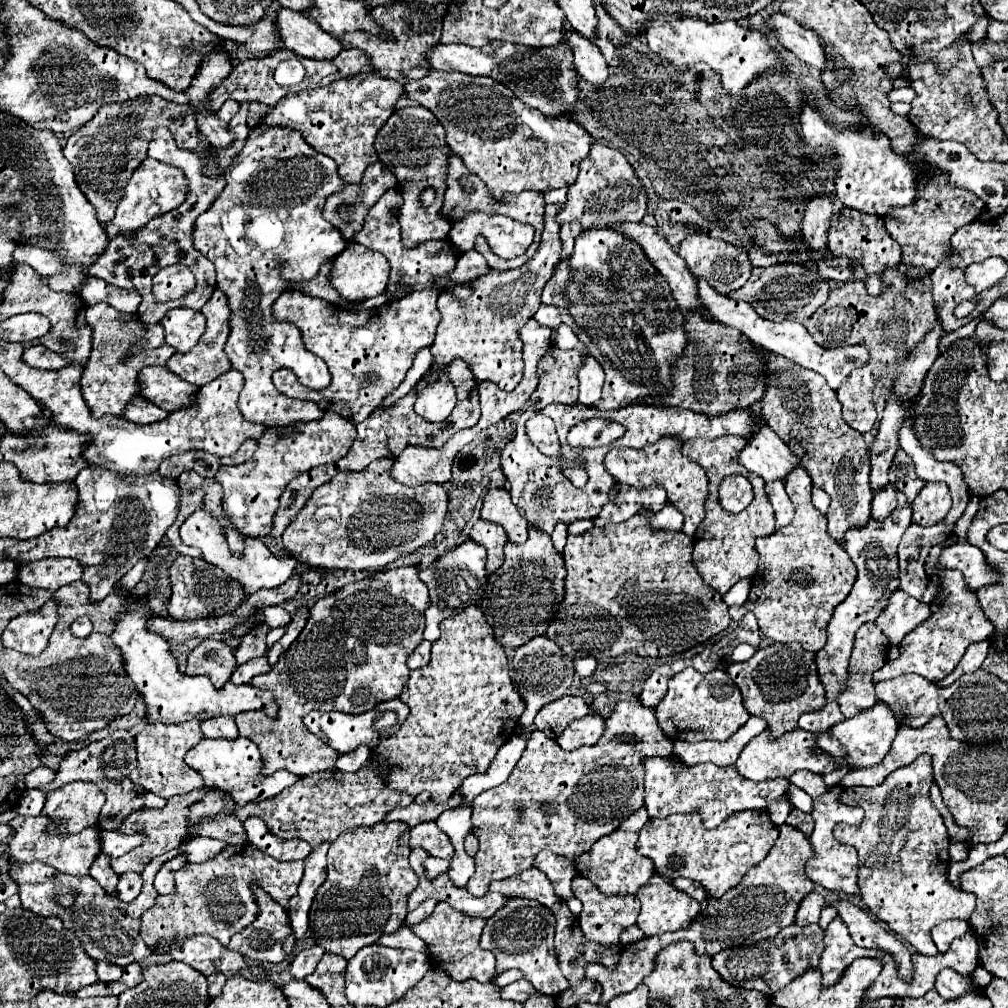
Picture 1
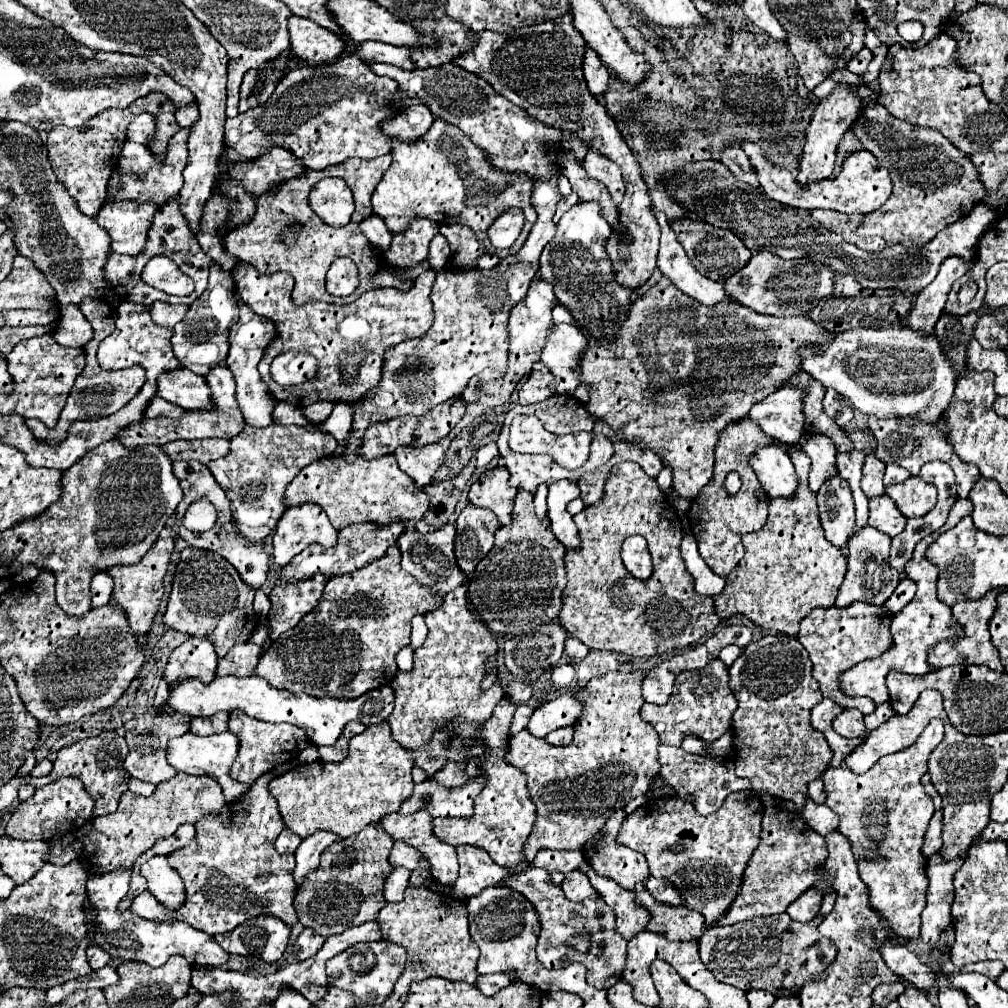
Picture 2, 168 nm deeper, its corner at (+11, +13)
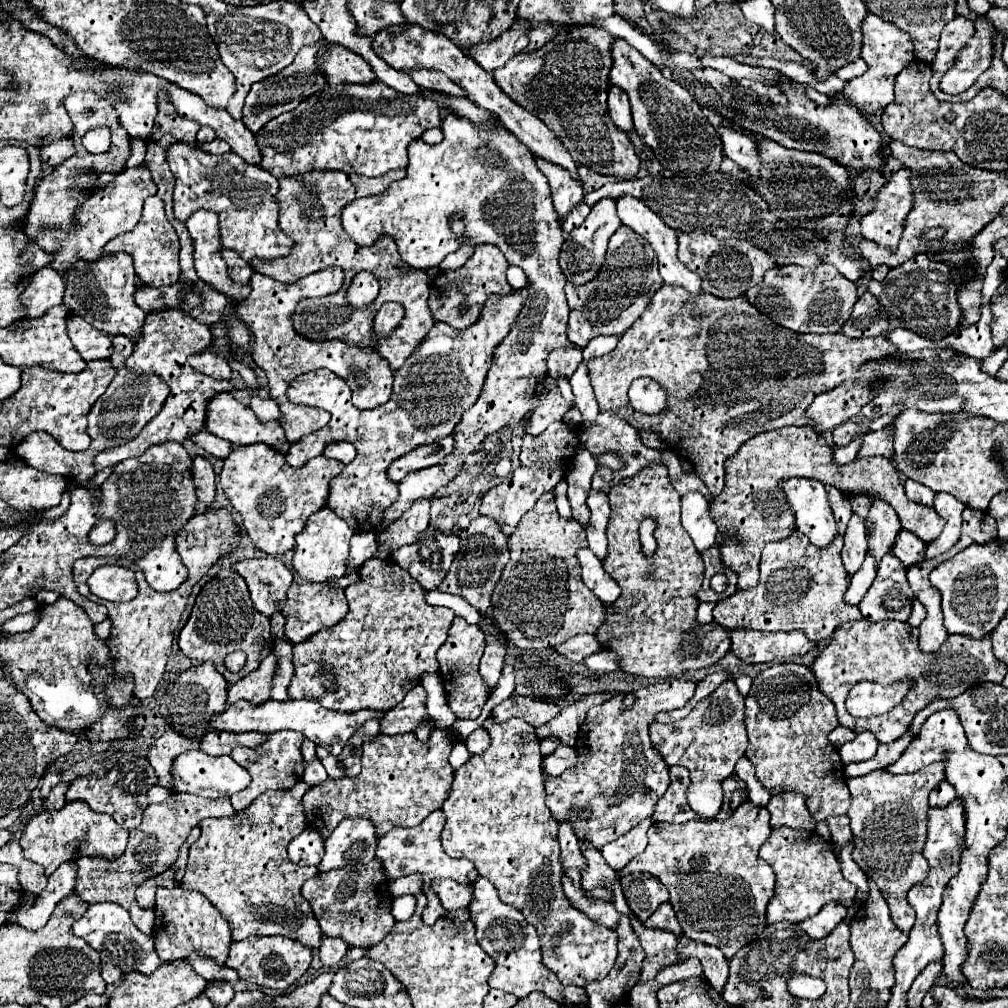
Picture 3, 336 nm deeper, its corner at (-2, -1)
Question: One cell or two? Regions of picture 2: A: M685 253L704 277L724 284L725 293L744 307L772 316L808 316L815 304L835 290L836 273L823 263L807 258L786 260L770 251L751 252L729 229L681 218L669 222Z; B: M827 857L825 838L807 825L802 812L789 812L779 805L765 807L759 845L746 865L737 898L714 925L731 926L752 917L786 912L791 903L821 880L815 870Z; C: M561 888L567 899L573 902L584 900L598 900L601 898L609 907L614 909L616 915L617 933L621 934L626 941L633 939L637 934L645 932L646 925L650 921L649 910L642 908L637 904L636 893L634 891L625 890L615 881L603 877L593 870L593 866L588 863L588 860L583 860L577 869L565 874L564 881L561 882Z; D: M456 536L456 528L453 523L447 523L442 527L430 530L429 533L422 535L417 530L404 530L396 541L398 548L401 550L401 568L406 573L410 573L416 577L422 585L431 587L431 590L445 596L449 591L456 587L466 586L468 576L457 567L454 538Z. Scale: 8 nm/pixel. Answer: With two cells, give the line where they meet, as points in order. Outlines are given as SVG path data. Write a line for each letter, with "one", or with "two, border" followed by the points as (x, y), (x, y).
A: two, border (754, 252), (748, 261), (724, 283)
B: one
C: two, border (577, 868), (586, 876), (599, 897)
D: one

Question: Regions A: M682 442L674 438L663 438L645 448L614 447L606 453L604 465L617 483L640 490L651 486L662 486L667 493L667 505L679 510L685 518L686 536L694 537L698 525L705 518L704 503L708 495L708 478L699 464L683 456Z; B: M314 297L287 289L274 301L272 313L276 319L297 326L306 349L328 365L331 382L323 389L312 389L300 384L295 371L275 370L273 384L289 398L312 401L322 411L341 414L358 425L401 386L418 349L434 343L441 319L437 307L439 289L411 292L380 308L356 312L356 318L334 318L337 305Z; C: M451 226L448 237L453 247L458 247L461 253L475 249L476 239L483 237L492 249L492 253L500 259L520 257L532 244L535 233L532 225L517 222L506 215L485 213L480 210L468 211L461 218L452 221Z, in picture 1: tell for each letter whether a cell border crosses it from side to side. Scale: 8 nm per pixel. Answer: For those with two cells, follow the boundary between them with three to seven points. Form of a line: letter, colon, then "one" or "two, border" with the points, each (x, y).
A: one
B: one
C: one

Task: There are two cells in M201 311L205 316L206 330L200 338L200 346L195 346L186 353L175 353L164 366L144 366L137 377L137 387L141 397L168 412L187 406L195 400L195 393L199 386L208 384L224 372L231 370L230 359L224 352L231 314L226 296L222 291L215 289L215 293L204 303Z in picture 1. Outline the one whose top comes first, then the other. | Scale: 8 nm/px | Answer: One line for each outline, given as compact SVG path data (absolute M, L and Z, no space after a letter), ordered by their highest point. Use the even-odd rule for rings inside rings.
M215 289L215 293L204 303L201 311L205 316L206 330L200 338L200 346L195 346L186 353L175 353L165 364L167 370L176 374L178 378L197 387L208 384L224 372L231 370L230 359L224 352L225 342L229 335L229 316L231 314L226 296L222 291Z
M144 366L137 377L141 397L168 412L179 410L195 400L198 387L194 386L164 366Z

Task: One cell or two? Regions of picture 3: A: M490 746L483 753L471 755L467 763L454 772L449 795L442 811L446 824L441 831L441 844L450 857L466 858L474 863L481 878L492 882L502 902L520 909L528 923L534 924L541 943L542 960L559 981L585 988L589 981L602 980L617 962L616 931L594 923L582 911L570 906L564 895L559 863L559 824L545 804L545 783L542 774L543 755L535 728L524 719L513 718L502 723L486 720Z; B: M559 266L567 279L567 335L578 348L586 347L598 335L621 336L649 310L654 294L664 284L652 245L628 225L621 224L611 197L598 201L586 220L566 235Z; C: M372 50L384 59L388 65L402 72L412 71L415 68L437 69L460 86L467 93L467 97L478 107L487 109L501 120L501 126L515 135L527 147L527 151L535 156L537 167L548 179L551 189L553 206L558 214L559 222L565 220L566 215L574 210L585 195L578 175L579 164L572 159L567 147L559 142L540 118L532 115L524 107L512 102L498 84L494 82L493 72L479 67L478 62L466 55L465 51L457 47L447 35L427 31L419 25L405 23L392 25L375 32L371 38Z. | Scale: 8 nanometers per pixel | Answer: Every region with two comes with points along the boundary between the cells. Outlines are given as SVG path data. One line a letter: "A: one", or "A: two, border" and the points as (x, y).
A: one
B: two, border (621, 224), (607, 242), (604, 260), (597, 274), (580, 286), (573, 286), (567, 282)
C: two, border (536, 159), (538, 157), (544, 158), (549, 162), (562, 166), (573, 178), (580, 182)

